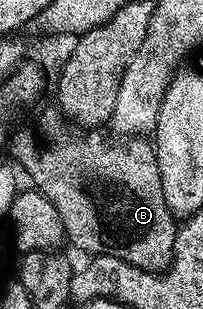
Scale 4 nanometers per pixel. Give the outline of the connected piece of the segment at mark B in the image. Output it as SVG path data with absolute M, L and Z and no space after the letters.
M48 117L38 118L36 129L40 132L40 141L44 145L35 145L34 142L28 141L17 151L16 157L24 164L24 169L28 172L29 179L32 180L29 182L31 182L39 193L46 195L46 199L50 199L50 203L54 203L54 207L58 210L58 219L62 219L62 227L64 228L67 244L69 246L72 244L74 248L88 253L84 255L117 257L123 261L131 261L134 267L138 267L147 273L165 272L168 266L172 264L172 252L174 251L174 243L176 242L178 221L177 218L173 217L170 207L166 207L166 195L162 195L162 179L158 175L158 163L156 162L156 150L153 142L140 135L109 136L107 132L104 134L104 131L85 131L67 119L59 120L51 121Z

